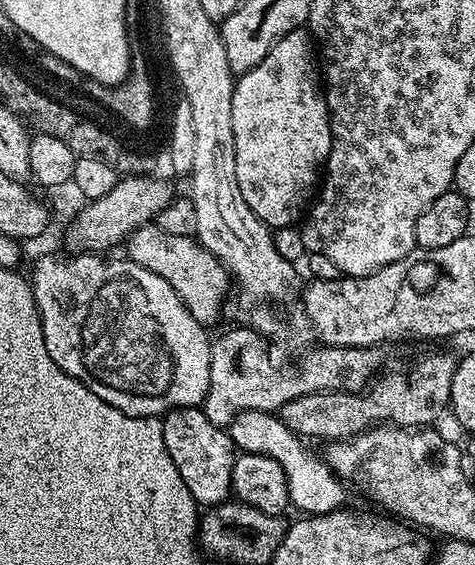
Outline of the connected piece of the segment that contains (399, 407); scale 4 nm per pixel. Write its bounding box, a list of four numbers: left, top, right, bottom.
[277,353,456,443]

